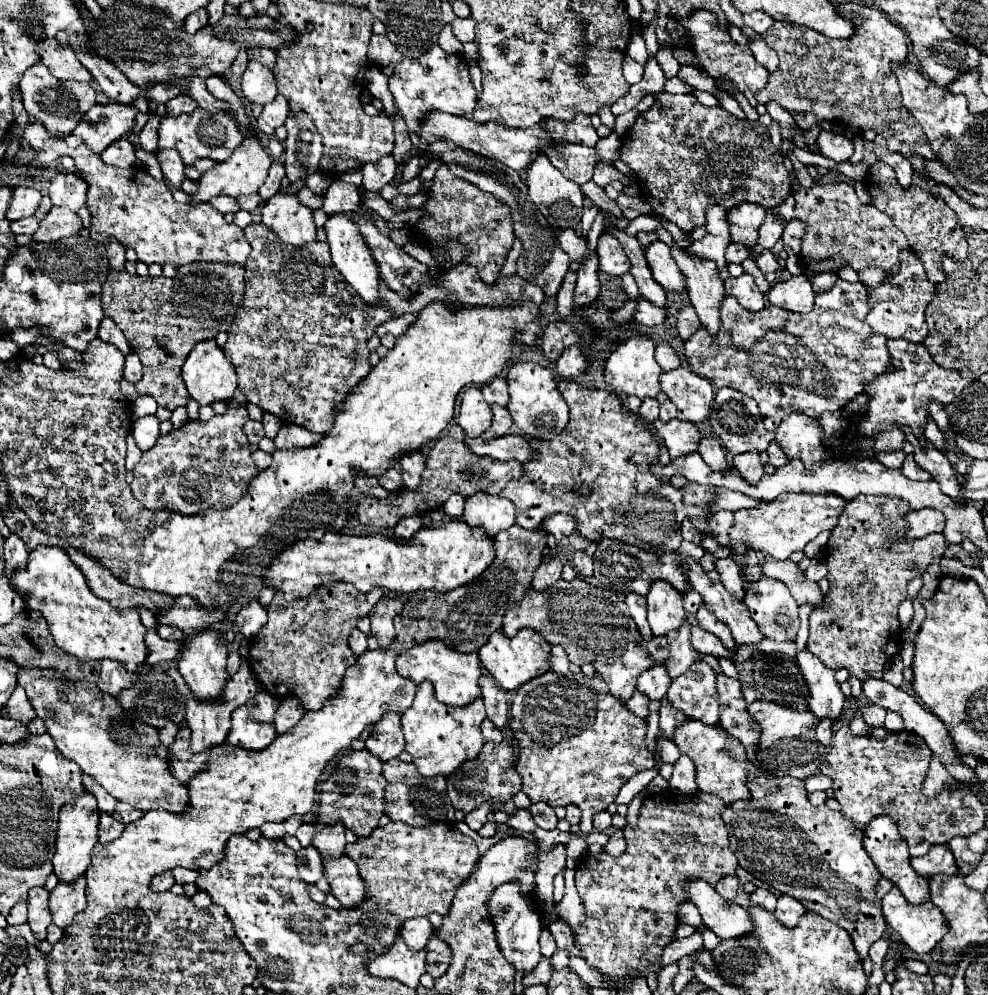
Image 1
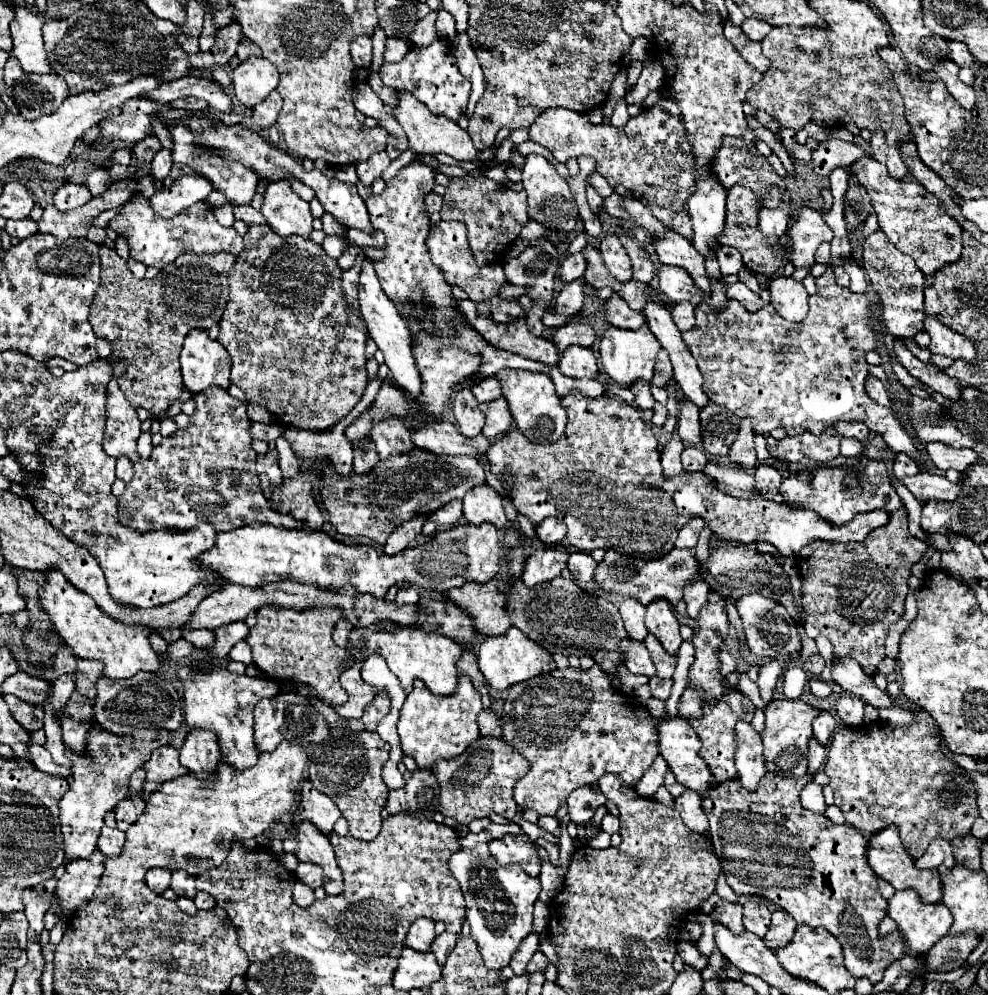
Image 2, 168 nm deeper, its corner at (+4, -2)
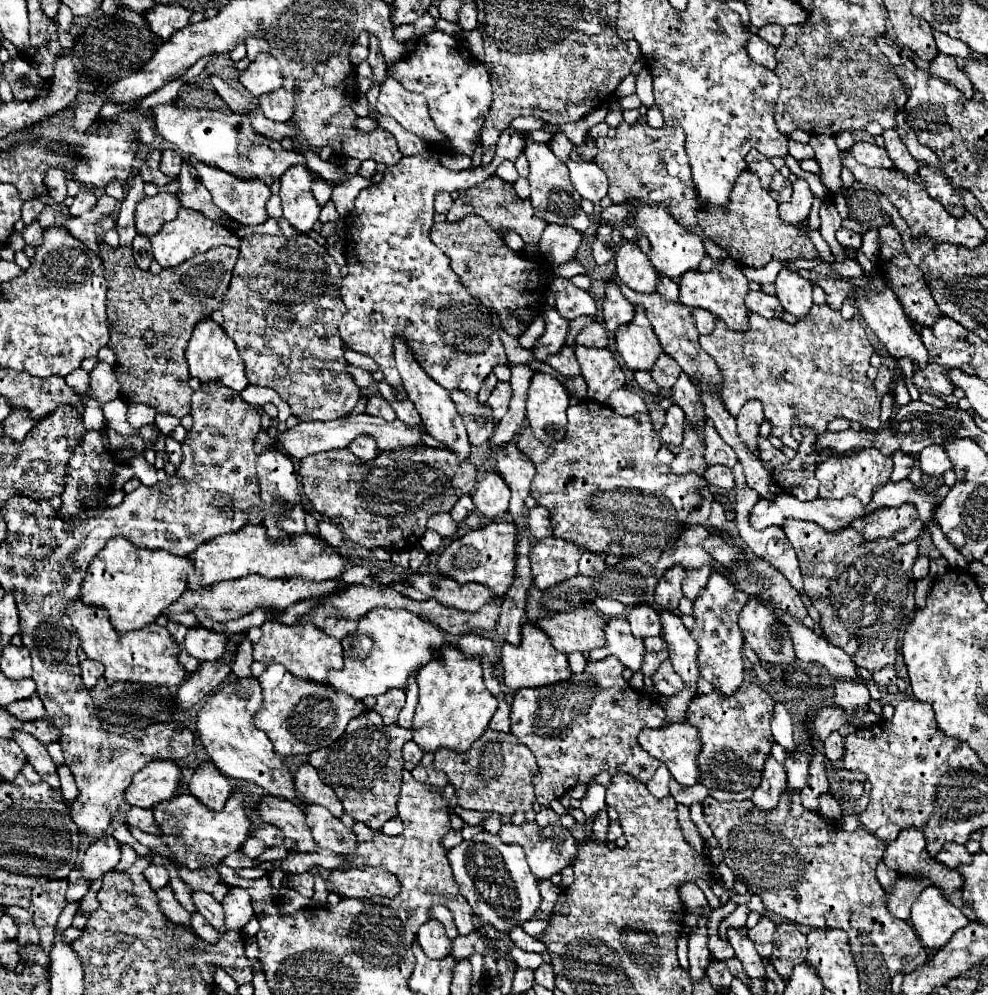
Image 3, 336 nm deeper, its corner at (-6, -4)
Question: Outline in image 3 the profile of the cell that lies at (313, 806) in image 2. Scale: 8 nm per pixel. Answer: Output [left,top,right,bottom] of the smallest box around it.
[295,763,343,817]

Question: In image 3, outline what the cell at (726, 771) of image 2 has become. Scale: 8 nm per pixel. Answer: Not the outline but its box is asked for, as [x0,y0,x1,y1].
[687,681,773,801]

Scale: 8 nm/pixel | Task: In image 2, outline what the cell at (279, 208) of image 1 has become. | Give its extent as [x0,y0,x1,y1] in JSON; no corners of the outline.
[261,179,313,239]

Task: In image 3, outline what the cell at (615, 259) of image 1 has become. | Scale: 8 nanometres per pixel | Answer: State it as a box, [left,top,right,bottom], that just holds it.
[615,241,657,293]

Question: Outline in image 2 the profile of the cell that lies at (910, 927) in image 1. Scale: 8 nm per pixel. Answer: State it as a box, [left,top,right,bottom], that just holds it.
[887,889,953,953]

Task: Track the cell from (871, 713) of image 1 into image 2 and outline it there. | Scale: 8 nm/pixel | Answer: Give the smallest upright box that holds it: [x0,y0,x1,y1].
[837,693,865,725]

